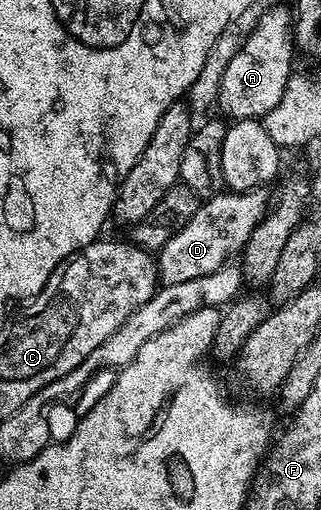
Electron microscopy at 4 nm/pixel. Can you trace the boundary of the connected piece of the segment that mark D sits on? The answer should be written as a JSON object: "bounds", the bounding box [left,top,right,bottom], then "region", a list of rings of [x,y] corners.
{"bounds":[158,187,270,284],"region":[[[267,187],[251,188],[248,192],[234,192],[224,190],[221,196],[212,196],[203,201],[194,214],[180,228],[173,231],[171,238],[167,240],[161,248],[158,249],[158,276],[164,284],[173,284],[174,282],[186,282],[190,278],[202,278],[206,274],[214,274],[218,269],[223,268],[225,264],[233,259],[232,255],[239,253],[248,245],[249,238],[254,234],[254,230],[259,224],[263,223],[264,217],[270,211],[268,204]]]}

